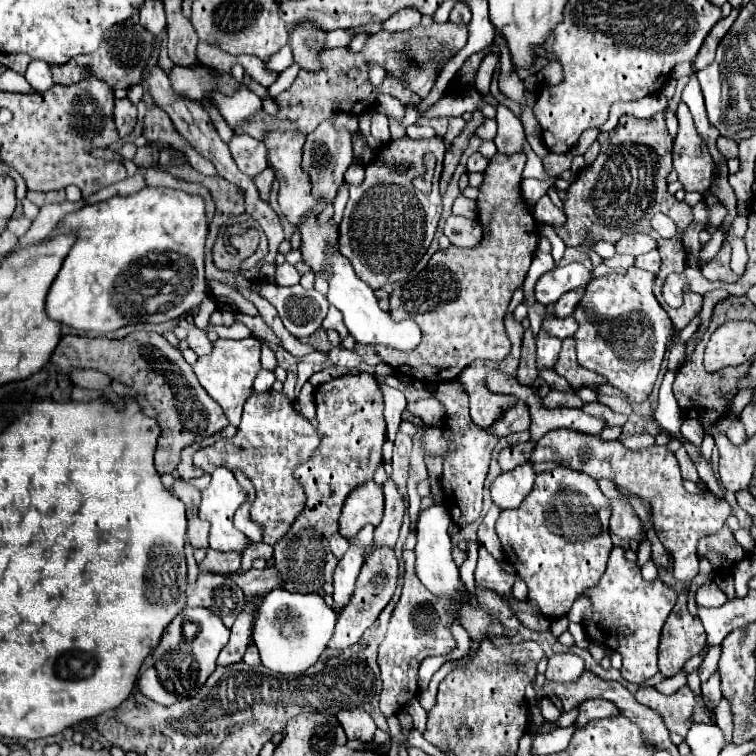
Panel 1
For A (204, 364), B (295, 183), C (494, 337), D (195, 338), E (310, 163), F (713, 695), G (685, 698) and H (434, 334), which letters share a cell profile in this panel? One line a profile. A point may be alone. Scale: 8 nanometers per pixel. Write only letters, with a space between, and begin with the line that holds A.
A
B
C H
D
E
F
G

